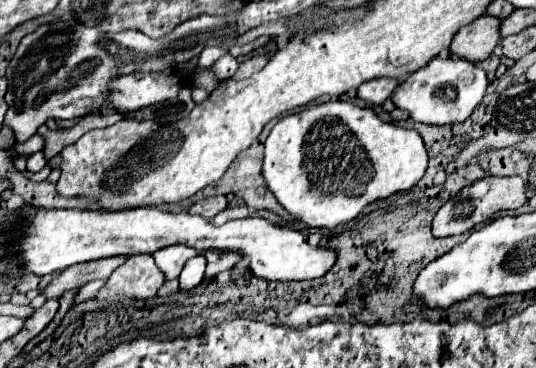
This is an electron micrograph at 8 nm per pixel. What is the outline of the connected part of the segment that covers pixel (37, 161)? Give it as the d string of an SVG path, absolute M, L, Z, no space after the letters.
M37 152L37 154L29 156L29 160L27 160L27 170L29 170L29 172L39 172L39 170L45 168L45 164L47 164L47 160L45 160L43 152Z

